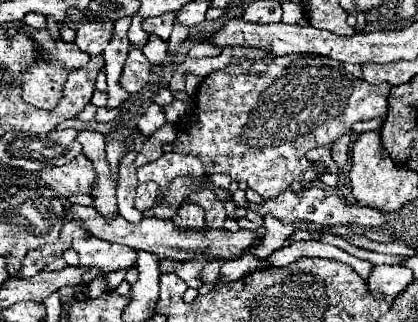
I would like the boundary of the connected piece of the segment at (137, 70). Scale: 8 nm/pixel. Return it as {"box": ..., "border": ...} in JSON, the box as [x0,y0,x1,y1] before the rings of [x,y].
{"box":[120,49,150,93],"border":[[[134,49],[128,53],[128,59],[124,63],[122,75],[120,75],[120,87],[128,93],[138,93],[146,83],[150,81],[150,63],[142,55],[140,49]]]}

